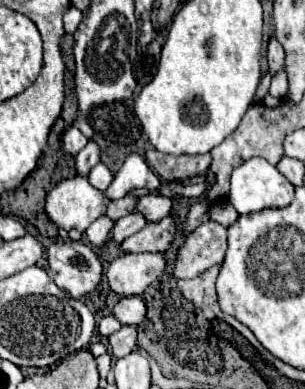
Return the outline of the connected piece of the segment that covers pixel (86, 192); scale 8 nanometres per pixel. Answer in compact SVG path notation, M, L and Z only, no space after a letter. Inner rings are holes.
M72 177L60 181L46 195L46 215L60 229L78 229L84 233L92 221L106 213L110 199L98 191L86 177Z

